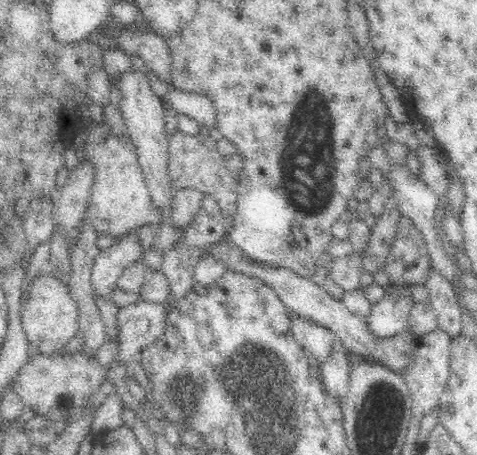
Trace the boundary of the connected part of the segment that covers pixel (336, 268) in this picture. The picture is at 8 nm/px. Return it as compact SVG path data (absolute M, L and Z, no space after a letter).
M351 252L348 256L332 259L329 278L338 285L344 294L360 288L359 280L363 273L362 253Z

